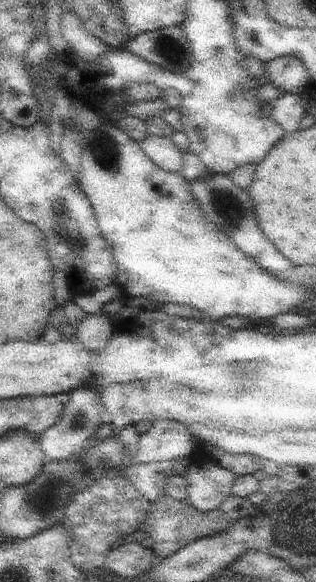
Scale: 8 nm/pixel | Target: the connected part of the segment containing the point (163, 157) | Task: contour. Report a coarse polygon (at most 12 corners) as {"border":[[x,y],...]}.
{"border":[[164,136],[138,142],[144,153],[169,172],[183,173],[183,151]]}

